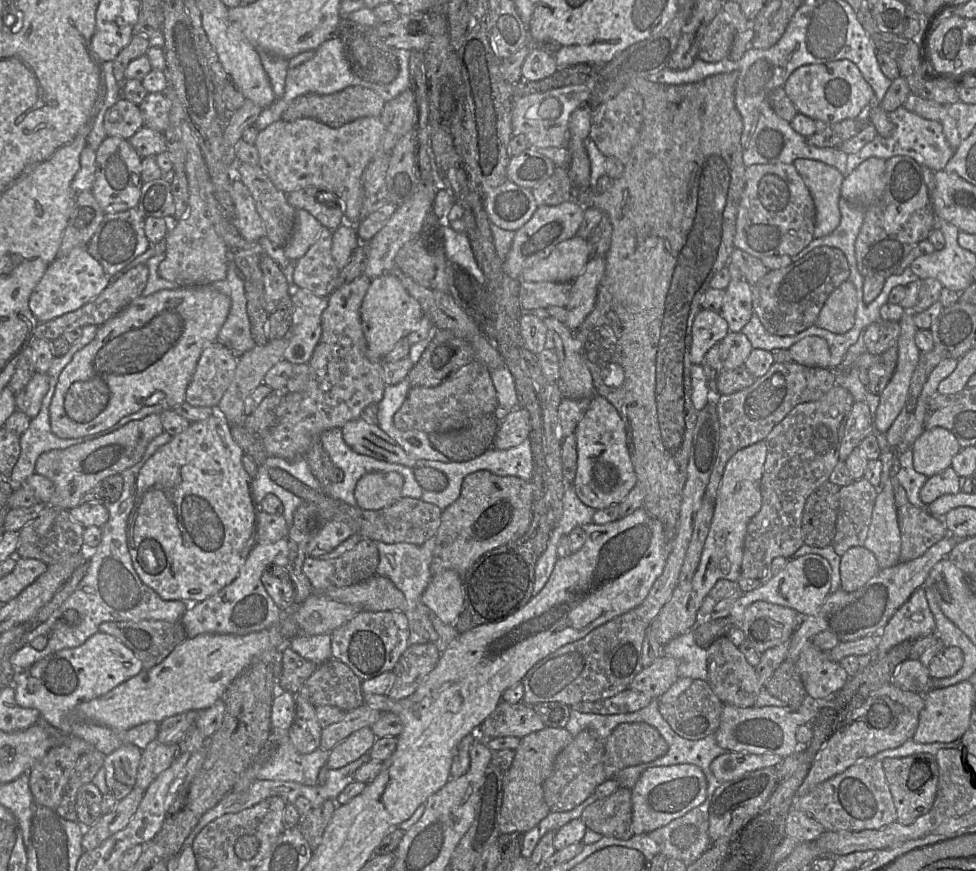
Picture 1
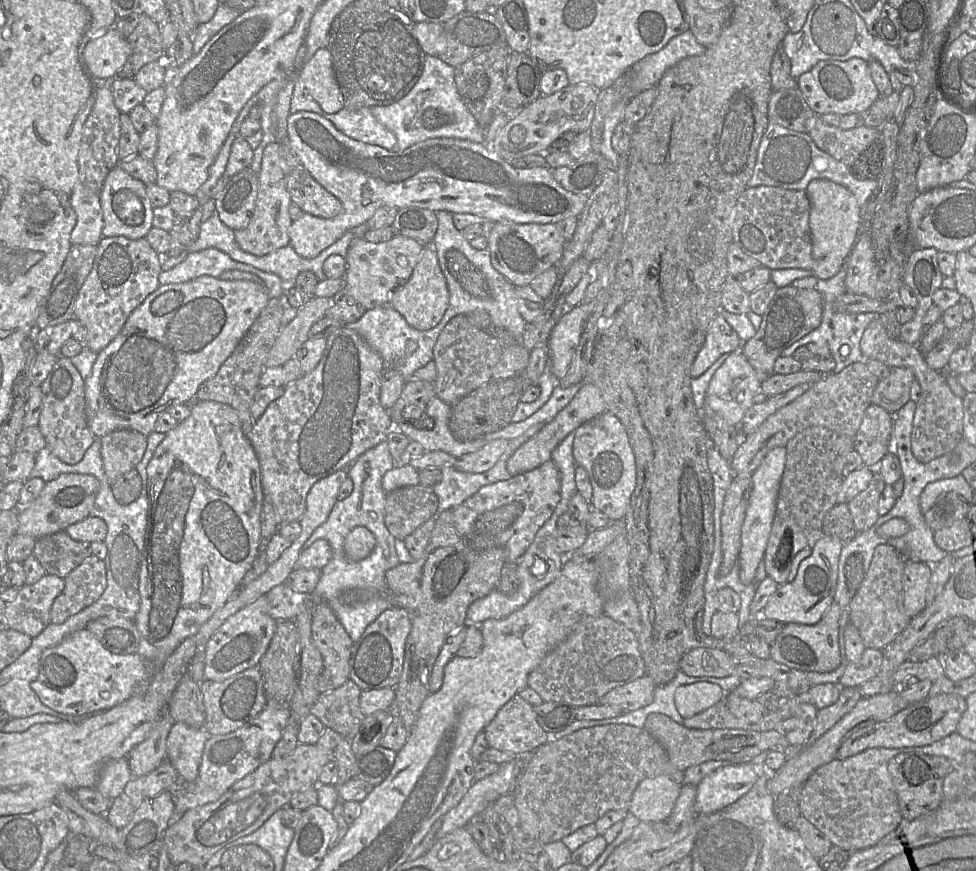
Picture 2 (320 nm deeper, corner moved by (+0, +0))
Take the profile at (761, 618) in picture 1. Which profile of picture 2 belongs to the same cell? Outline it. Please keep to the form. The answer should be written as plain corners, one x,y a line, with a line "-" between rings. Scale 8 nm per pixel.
833,601
824,616
816,624
783,624
778,637
770,643
771,659
790,668
807,672
833,671
842,662
839,632
843,613
844,610

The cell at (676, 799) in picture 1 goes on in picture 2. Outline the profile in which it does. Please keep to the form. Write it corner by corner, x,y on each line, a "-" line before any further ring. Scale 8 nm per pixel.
751,762
717,768
696,786
694,809
699,815
709,815
733,804
744,796
758,779

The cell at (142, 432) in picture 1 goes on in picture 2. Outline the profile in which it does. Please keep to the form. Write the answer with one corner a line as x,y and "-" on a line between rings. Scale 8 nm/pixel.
62,473
45,482
39,496
29,506
18,508
16,533
38,539
65,530
90,515
99,488
98,479
90,474

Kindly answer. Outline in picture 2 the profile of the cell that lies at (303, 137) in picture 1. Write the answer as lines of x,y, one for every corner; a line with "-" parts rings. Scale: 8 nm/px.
276,141
266,146
263,152
262,166
258,173
259,190
254,216
248,227
234,230
238,246
245,252
263,256
279,248
290,245
289,228
293,222
289,207
292,203
286,186
284,159
281,142

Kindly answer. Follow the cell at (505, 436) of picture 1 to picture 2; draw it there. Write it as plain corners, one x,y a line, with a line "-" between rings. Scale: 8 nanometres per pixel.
493,440
481,449
457,458
454,461
453,466
462,472
483,473
498,462
507,445
508,440

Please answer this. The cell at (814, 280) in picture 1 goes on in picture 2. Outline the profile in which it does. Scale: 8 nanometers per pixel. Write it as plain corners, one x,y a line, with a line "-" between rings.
793,285
778,288
766,312
760,328
749,341
742,343
742,352
763,382
774,373
774,363
790,345
818,328
823,317
823,299
816,288
800,289

